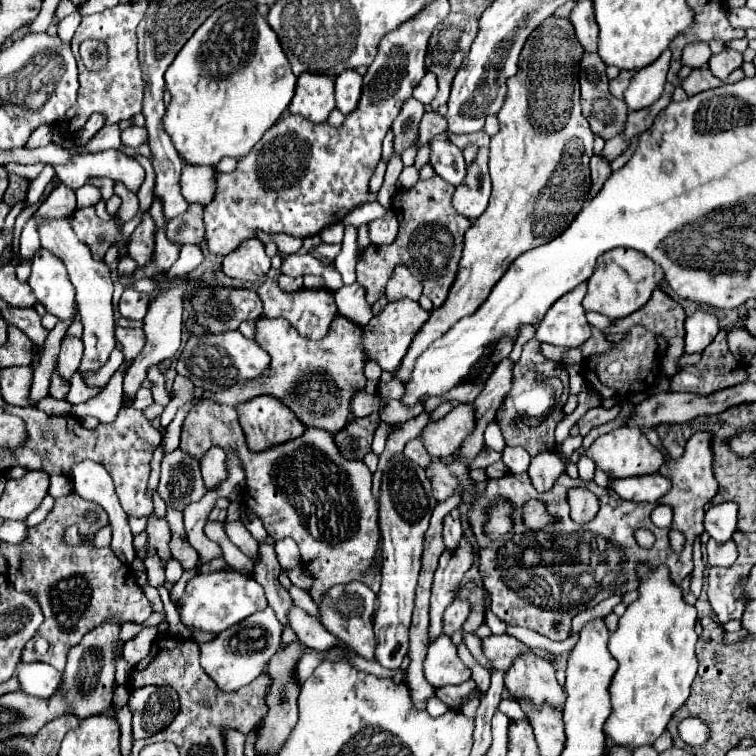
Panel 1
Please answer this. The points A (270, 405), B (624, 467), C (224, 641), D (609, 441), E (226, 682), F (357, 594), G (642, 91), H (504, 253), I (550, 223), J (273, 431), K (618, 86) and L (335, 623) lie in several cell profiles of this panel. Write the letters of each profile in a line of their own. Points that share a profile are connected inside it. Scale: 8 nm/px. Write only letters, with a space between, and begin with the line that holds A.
A J
B D
C E
F L
G
H I
K

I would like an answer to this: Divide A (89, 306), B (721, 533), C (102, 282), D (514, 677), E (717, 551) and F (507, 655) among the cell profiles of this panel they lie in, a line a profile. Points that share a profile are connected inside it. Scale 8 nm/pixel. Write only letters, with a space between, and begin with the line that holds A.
A C
B
D
E
F

